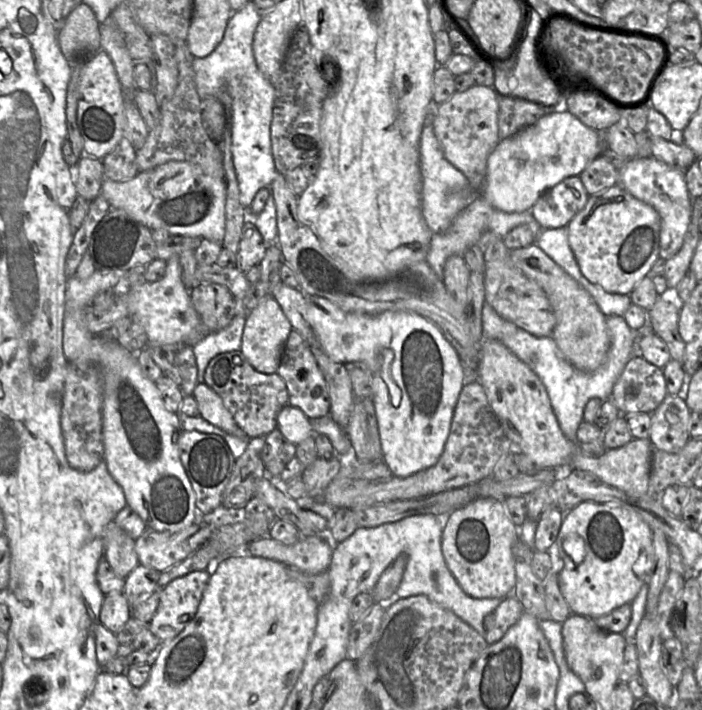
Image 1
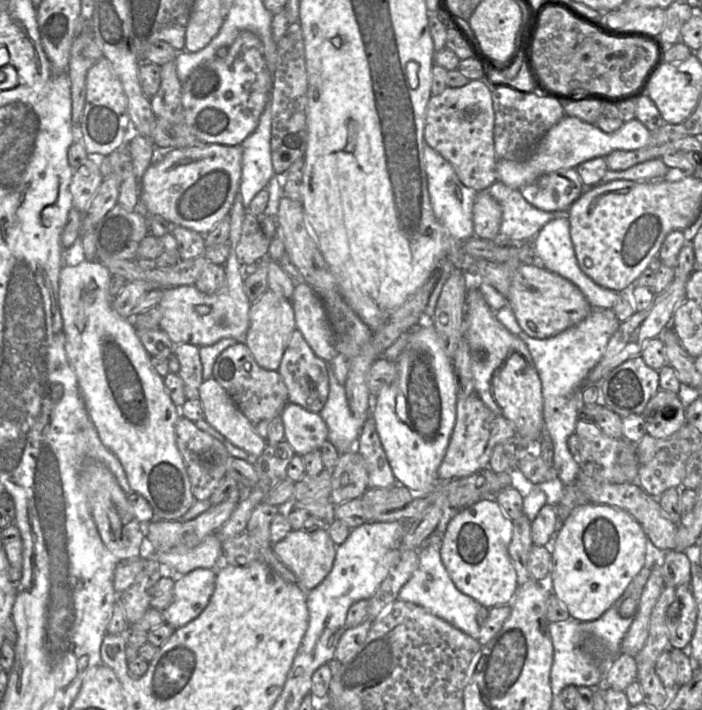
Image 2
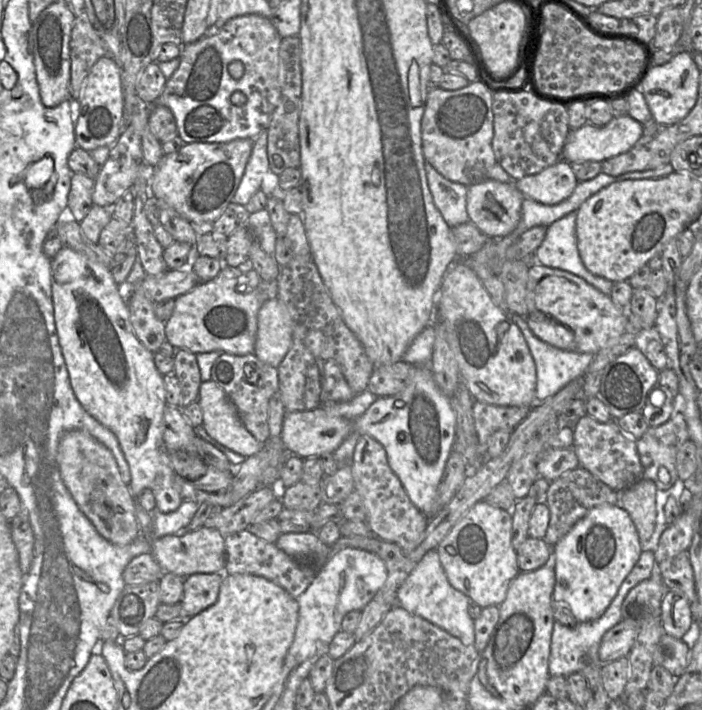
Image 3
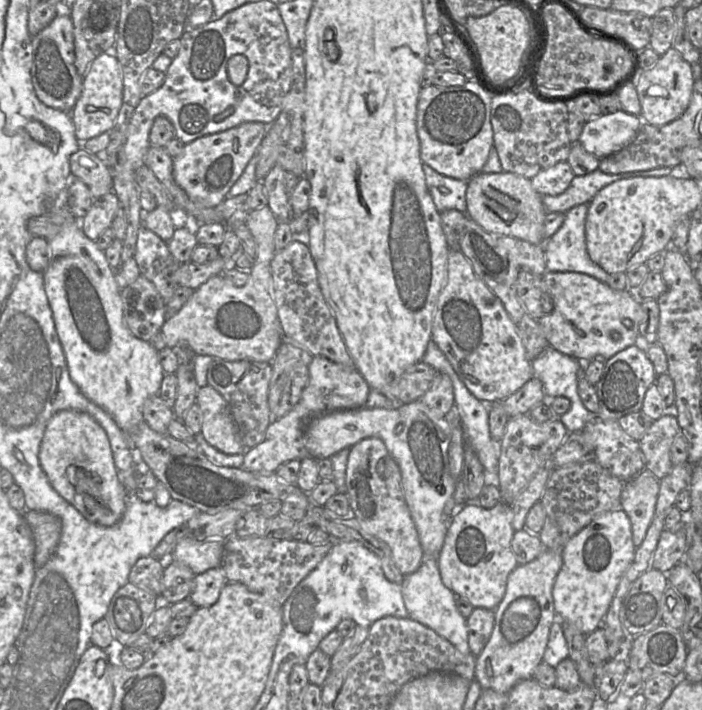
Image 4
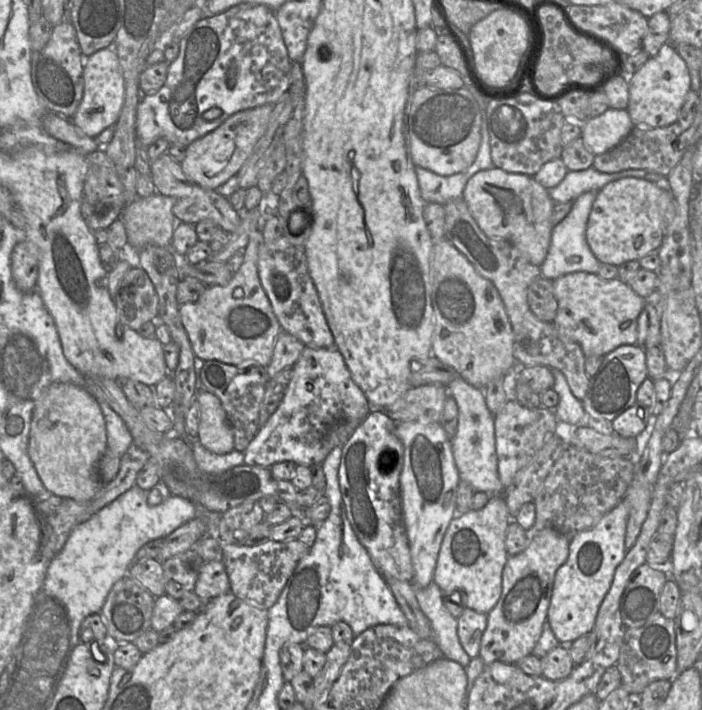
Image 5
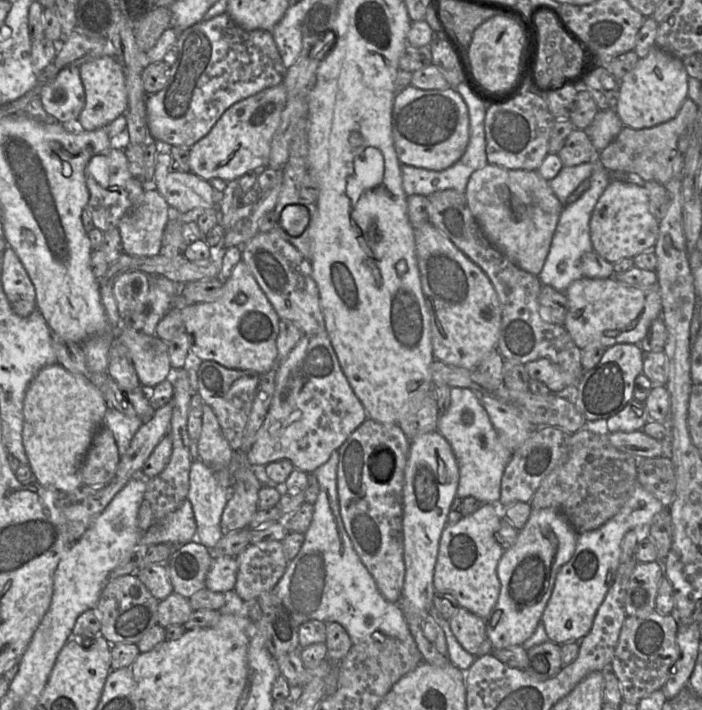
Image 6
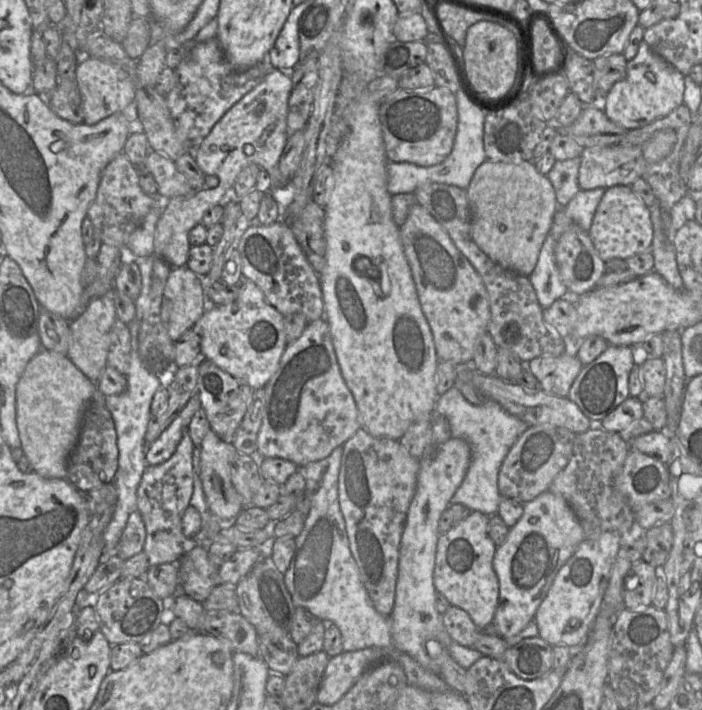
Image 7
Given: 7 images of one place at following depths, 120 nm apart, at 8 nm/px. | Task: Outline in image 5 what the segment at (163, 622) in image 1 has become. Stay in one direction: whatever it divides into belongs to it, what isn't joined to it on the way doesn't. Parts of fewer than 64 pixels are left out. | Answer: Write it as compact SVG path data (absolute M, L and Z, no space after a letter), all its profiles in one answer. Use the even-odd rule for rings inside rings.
M220 559L206 562L200 569L193 592L205 602L230 591L225 565Z

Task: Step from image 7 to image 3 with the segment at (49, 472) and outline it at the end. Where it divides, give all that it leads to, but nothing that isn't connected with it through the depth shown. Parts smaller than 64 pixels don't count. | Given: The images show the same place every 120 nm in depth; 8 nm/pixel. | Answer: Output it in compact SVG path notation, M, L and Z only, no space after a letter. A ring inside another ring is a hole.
M72 430L61 437L57 451L60 477L80 510L97 532L109 542L125 546L140 535L136 500L120 476L111 451L83 430Z

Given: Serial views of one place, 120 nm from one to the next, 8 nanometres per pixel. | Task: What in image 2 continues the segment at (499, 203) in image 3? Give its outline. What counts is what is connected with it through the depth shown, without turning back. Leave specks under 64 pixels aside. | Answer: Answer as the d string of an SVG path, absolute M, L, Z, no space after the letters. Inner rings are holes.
M487 191L478 192L473 205L474 235L484 240L497 240L501 221L499 203Z

